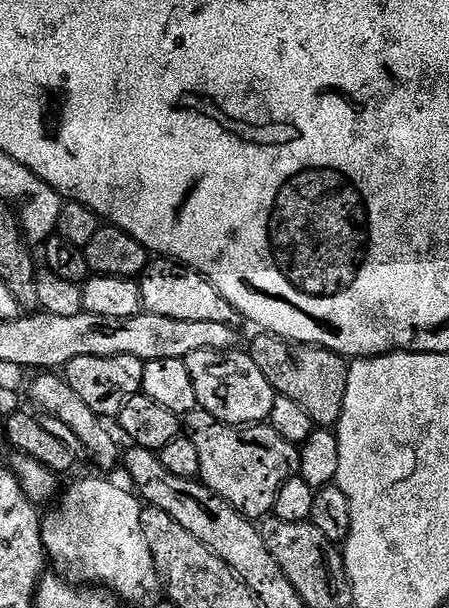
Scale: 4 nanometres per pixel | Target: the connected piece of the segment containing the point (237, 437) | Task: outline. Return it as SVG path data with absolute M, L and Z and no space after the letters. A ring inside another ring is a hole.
M198 409L183 416L183 431L199 453L200 482L223 497L223 501L231 504L240 515L268 516L275 505L275 497L279 497L279 489L300 472L298 444L283 441L283 437L265 423L232 427Z

